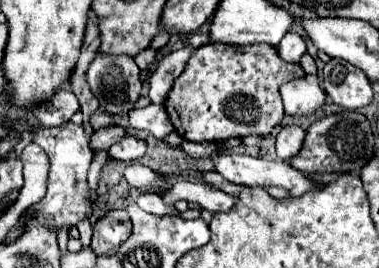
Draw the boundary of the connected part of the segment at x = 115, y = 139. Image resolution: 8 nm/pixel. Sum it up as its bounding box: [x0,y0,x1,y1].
[91,127,127,149]

